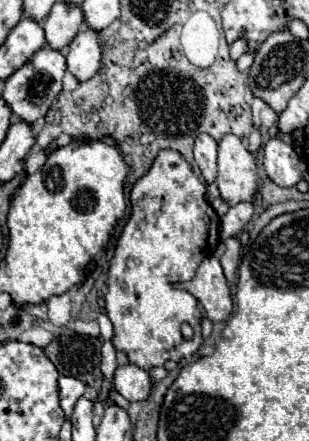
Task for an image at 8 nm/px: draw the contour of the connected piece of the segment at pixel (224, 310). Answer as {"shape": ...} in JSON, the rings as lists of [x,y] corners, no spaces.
{"shape":[[[218,256],[206,258],[190,282],[174,284],[174,287],[192,292],[192,296],[196,296],[202,304],[206,318],[210,318],[212,322],[226,320],[232,312],[230,288]]]}

